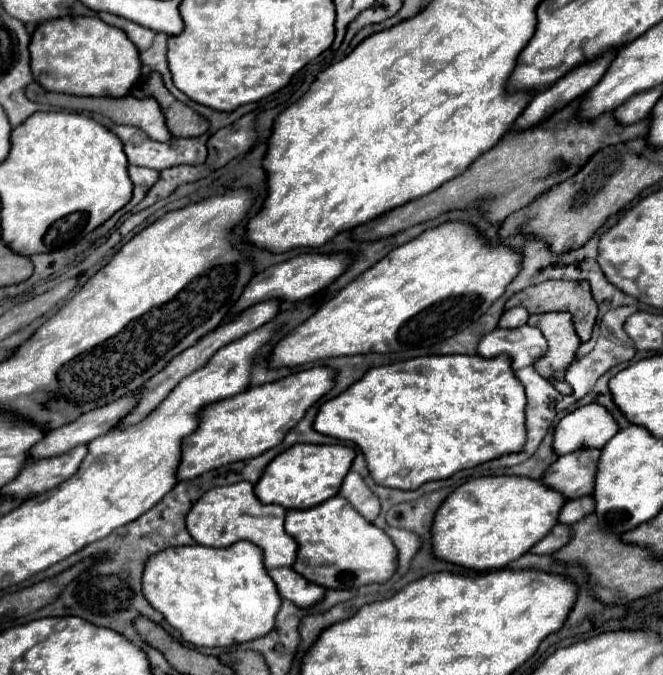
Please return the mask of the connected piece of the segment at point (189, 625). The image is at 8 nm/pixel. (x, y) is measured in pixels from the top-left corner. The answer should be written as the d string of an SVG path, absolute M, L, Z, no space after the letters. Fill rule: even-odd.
M237 541L229 549L213 547L169 547L145 563L143 571L143 593L145 599L157 609L167 623L181 633L181 637L199 647L233 647L257 637L267 635L275 625L275 615L281 605L281 597L273 579L267 575L263 565L261 549L249 541Z

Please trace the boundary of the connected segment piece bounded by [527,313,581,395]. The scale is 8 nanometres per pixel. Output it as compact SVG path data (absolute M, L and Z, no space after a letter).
M541 313L529 315L529 325L541 329L549 343L549 351L535 363L535 369L545 377L559 393L571 395L571 387L565 383L565 371L573 363L575 353L581 345L573 329L569 313Z

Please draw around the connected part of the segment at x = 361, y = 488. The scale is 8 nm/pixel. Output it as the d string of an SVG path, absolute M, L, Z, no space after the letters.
M355 471L347 473L339 495L345 497L353 505L353 509L357 513L361 513L367 521L373 521L379 515L379 509L381 509L379 499L367 489L367 485L359 473L355 473Z

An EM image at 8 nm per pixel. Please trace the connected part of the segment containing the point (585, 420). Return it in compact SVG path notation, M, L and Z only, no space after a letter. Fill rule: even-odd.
M597 403L575 409L565 415L553 435L553 451L567 455L577 449L601 449L619 431L609 411Z

